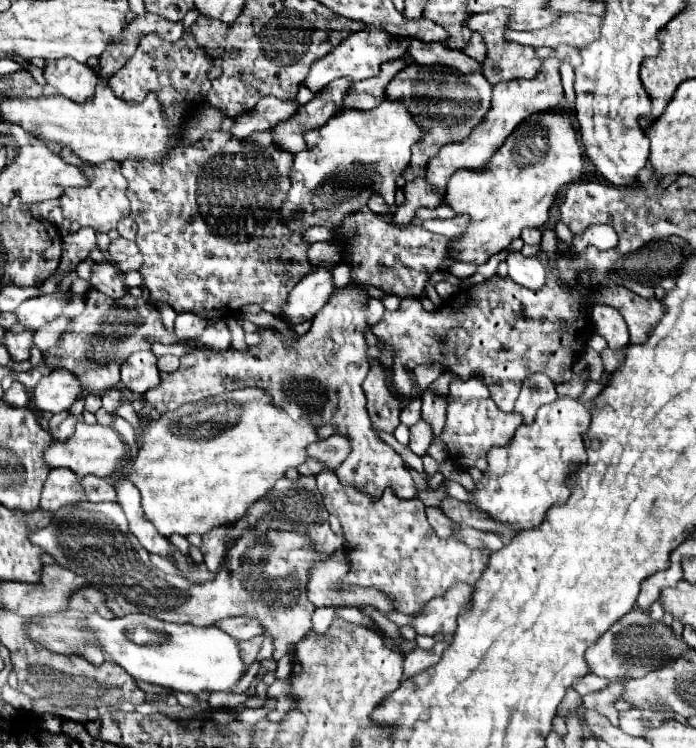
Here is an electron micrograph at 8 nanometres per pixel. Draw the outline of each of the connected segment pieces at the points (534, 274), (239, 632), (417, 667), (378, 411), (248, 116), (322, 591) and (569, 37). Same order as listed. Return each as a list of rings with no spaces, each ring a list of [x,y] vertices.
[[[507,249],[505,263],[509,267],[509,277],[517,281],[519,285],[525,285],[529,289],[537,287],[541,289],[545,283],[545,267],[537,261],[537,257],[523,257],[519,251]]]
[[[229,617],[229,619],[219,619],[215,623],[215,627],[219,627],[221,631],[225,631],[227,635],[233,635],[237,641],[243,639],[251,639],[255,635],[263,633],[263,627],[249,617]]]
[[[439,641],[439,643],[435,643],[435,647],[429,649],[429,651],[425,651],[425,649],[421,649],[421,647],[413,647],[413,651],[409,651],[409,653],[405,655],[403,679],[415,677],[415,675],[419,675],[421,671],[425,671],[427,667],[435,665],[435,663],[441,659],[441,655],[443,655],[443,651],[447,649],[447,645],[449,645],[449,641]]]
[[[369,359],[369,365],[371,365],[371,373],[363,383],[369,417],[377,431],[393,433],[399,425],[399,413],[401,413],[399,395],[391,387],[379,359]]]
[[[263,97],[251,111],[235,117],[231,135],[235,139],[247,139],[255,131],[271,131],[277,123],[287,121],[299,105],[295,101],[281,101],[277,97]]]
[[[335,557],[315,559],[309,571],[307,599],[315,607],[345,607],[345,605],[357,607],[367,603],[367,605],[375,605],[383,615],[393,609],[391,601],[375,589],[351,587],[341,591],[339,581],[345,573],[347,573],[347,567],[343,559],[335,559]]]
[[[585,13],[561,15],[557,23],[551,23],[549,27],[539,29],[539,31],[531,31],[529,35],[533,37],[525,37],[527,41],[523,45],[541,47],[541,45],[553,45],[559,41],[567,41],[577,47],[585,47],[585,43],[593,43],[593,39],[599,39],[601,21],[603,21],[601,17],[585,15]]]

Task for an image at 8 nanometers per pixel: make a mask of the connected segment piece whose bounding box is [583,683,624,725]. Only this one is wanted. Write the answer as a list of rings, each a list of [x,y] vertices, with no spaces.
[[[613,683],[601,691],[589,693],[583,697],[583,707],[586,709],[597,709],[613,725],[619,721],[618,711],[614,704],[622,698],[624,685],[622,683]]]

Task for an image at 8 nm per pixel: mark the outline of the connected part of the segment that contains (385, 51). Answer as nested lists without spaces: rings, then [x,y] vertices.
[[[367,27],[365,31],[359,31],[359,33],[351,35],[349,39],[345,39],[345,43],[341,43],[341,47],[337,47],[337,51],[331,51],[329,55],[325,55],[325,59],[317,59],[317,63],[313,63],[313,67],[305,79],[305,87],[311,89],[313,93],[317,93],[337,77],[349,77],[351,81],[363,81],[363,79],[375,77],[379,73],[381,63],[403,57],[405,51],[407,51],[405,41],[393,39],[383,29]]]

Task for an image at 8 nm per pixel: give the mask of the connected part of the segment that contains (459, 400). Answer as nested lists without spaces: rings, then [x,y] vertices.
[[[473,377],[467,381],[451,381],[451,393],[447,399],[447,425],[441,433],[443,443],[449,449],[449,456],[461,467],[483,467],[485,455],[495,445],[505,445],[513,439],[513,431],[521,425],[521,415],[503,413],[489,397],[487,385]]]

